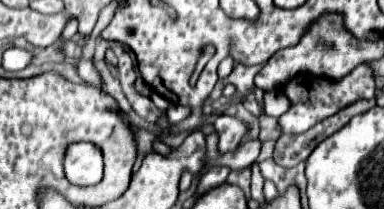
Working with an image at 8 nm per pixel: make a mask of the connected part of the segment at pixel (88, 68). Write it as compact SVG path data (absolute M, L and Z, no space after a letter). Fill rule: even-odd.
M80 60L78 74L80 74L82 80L90 80L90 86L98 86L98 88L102 86L102 76L96 70L96 66L94 66L92 60Z

